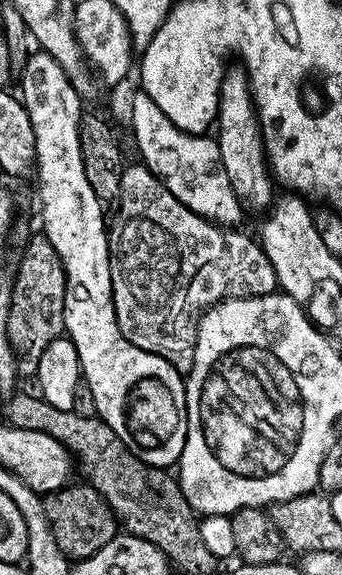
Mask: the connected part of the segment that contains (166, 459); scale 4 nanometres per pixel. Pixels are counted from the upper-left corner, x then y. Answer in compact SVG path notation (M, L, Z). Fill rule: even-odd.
M34 51L29 54L20 76L20 82L22 82L20 100L26 106L32 123L32 131L34 132L34 146L36 147L34 160L36 162L36 174L38 173L38 197L42 200L43 221L41 232L52 243L52 247L56 247L56 255L60 255L62 266L66 272L66 298L64 299L64 323L62 328L65 336L69 337L71 343L76 347L81 380L86 381L88 387L92 389L97 416L101 417L104 423L108 423L108 427L112 427L112 431L116 431L116 435L120 435L120 439L126 444L128 451L132 451L144 463L155 465L157 469L177 466L180 455L184 451L186 432L188 431L188 423L186 422L186 382L183 374L176 371L176 367L172 367L160 355L152 355L148 351L136 347L122 334L118 326L116 311L114 310L114 296L112 295L108 225L105 220L102 222L102 213L98 210L103 208L104 203L100 199L96 199L96 191L92 191L92 186L88 183L88 175L84 175L84 159L82 158L82 148L80 147L80 131L82 130L84 116L84 108L82 109L83 98L74 90L73 83L66 78L66 73L60 67L60 63L56 63L56 59L52 59L52 55L41 51Z

